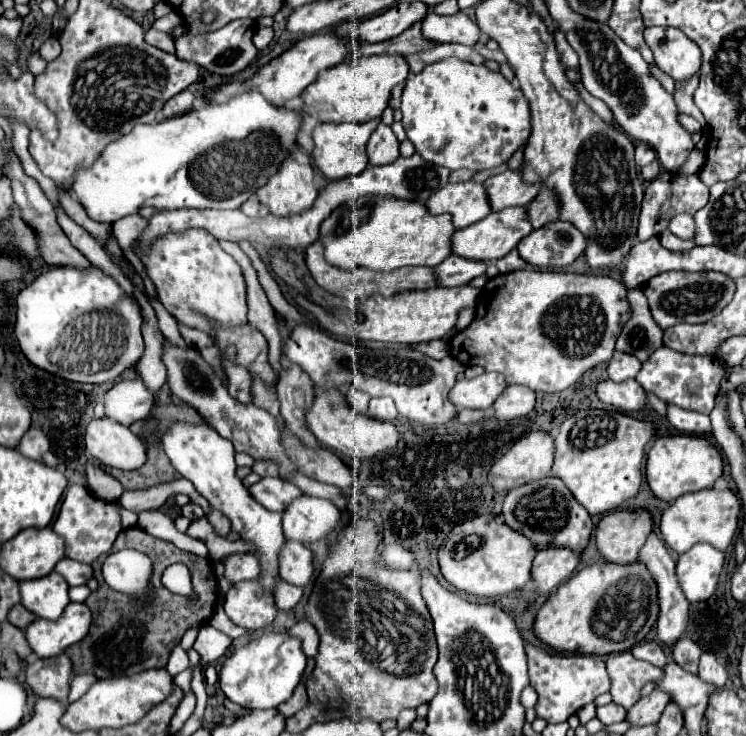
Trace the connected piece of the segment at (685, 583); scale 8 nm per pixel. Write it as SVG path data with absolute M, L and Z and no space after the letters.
M698 543L678 557L676 577L690 603L706 601L716 591L724 565L724 553L708 543Z

